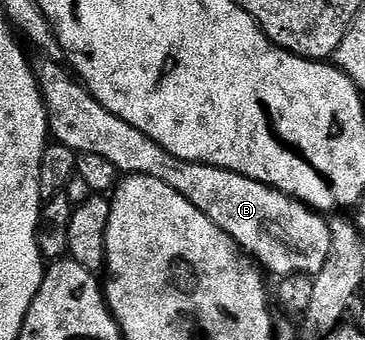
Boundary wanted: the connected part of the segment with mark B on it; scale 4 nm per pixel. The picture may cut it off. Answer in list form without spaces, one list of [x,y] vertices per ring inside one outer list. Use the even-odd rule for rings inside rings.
[[[49,58],[42,62],[34,72],[47,110],[47,130],[54,142],[80,155],[97,153],[97,157],[105,157],[120,173],[148,175],[163,181],[231,236],[240,251],[261,265],[264,272],[272,271],[276,277],[291,274],[313,277],[323,268],[331,248],[331,224],[320,212],[241,173],[173,157],[153,137],[145,137],[141,129],[109,113],[62,62]]]

